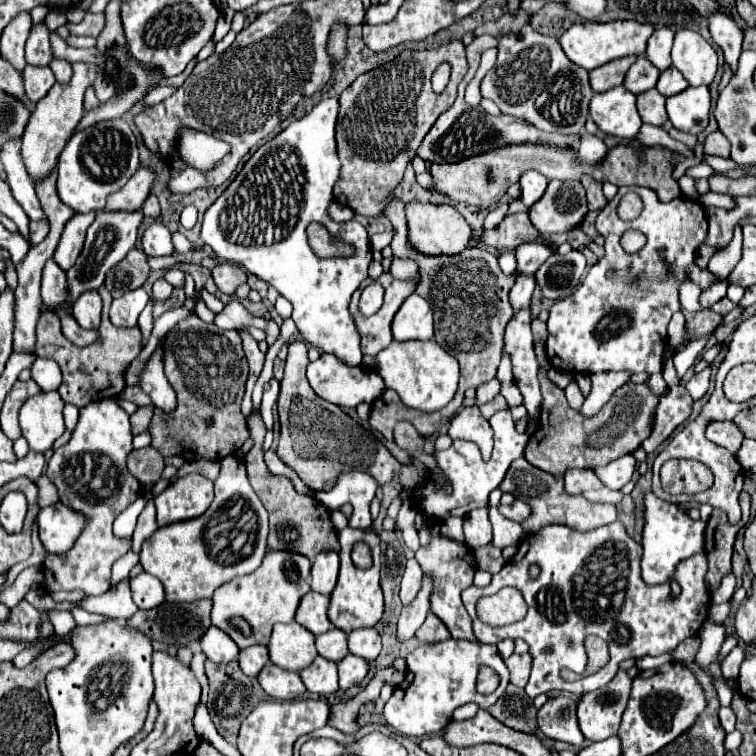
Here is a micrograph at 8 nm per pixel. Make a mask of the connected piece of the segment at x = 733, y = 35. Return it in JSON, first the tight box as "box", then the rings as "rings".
{"box":[710,12,744,72],"rings":[[[712,12],[710,14],[710,34],[712,34],[714,42],[722,48],[726,64],[732,68],[732,72],[736,72],[744,32],[740,32],[740,28],[736,28],[736,24],[732,24],[732,20],[726,20],[724,14]]]}

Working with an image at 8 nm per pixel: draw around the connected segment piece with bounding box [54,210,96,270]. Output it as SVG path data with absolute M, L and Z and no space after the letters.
M92 210L86 214L74 214L68 220L68 224L62 230L58 248L54 252L54 260L56 260L56 264L60 264L60 268L68 270L76 262L76 256L80 254L80 250L84 246L86 230L94 222L94 218L96 218L96 212Z

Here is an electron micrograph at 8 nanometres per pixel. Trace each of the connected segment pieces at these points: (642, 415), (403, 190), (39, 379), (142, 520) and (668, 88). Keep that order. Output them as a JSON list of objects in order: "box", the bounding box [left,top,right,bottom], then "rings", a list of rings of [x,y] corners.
[{"box":[524,368,656,478],"rings":[[[540,368],[538,374],[544,400],[538,418],[538,428],[530,436],[528,446],[524,450],[524,458],[536,468],[556,478],[562,478],[564,472],[570,468],[598,468],[610,464],[612,460],[624,454],[632,454],[648,438],[648,422],[656,408],[656,396],[648,392],[648,386],[626,382],[612,394],[612,398],[602,406],[596,416],[586,418],[568,406],[564,390],[560,390],[548,378],[548,370],[550,368]]]},{"box":[394,166,448,202],"rings":[[[408,166],[400,186],[396,186],[394,190],[394,196],[402,202],[412,202],[412,200],[418,200],[418,202],[448,202],[448,198],[442,198],[442,196],[436,196],[436,194],[430,194],[428,190],[424,190],[416,178],[414,178],[414,170],[412,166]]]},{"box":[32,358,62,392],"rings":[[[36,358],[32,368],[32,380],[44,390],[44,392],[50,392],[50,390],[58,390],[60,384],[62,384],[62,372],[60,372],[60,366],[54,362],[54,360],[46,360],[46,358]]]},{"box":[132,498,158,552],"rings":[[[150,498],[142,510],[142,514],[138,516],[138,524],[136,524],[136,530],[134,530],[134,536],[132,536],[132,550],[134,552],[140,552],[140,546],[142,542],[154,534],[158,528],[156,524],[156,508],[154,508],[154,500]]]},{"box":[656,68,688,96],"rings":[[[668,68],[660,74],[660,80],[656,84],[656,88],[664,94],[664,96],[672,96],[672,94],[680,94],[682,90],[688,88],[688,80],[684,76],[680,76],[680,72],[676,68]]]}]

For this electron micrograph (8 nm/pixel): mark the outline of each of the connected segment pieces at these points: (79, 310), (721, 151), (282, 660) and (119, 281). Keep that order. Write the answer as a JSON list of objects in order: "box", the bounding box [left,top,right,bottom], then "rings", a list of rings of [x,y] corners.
[{"box":[72,290,102,330],"rings":[[[96,290],[84,292],[72,306],[72,316],[76,322],[86,330],[96,330],[100,326],[100,310],[102,310],[102,298]]]},{"box":[704,130,730,158],"rings":[[[714,130],[706,136],[704,140],[704,152],[706,154],[716,154],[716,156],[724,156],[728,158],[730,156],[730,144],[728,144],[728,138],[720,132],[720,130]]]},{"box":[270,622,318,672],"rings":[[[298,622],[274,624],[270,638],[270,662],[284,670],[300,672],[318,656],[314,634]]]},{"box":[104,248,150,298],"rings":[[[134,248],[120,264],[116,264],[116,268],[112,268],[112,272],[108,272],[108,278],[104,284],[112,292],[112,296],[118,298],[128,290],[140,288],[146,282],[148,272],[150,272],[150,266],[146,262],[146,254]]]}]

